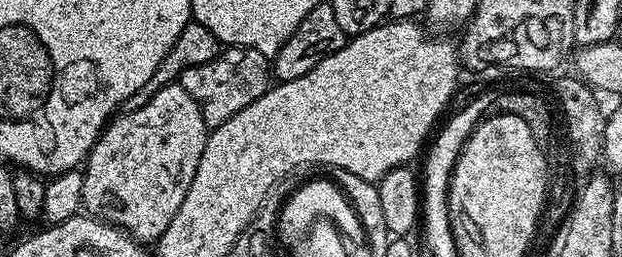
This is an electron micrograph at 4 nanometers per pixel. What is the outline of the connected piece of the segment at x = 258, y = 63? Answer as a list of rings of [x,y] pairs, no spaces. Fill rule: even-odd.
[[[226,46],[219,51],[216,58],[212,58],[212,62],[204,62],[204,66],[188,66],[188,70],[184,70],[181,74],[180,83],[200,106],[200,114],[204,118],[207,129],[213,130],[228,122],[232,114],[240,114],[244,106],[252,106],[256,98],[260,98],[272,87],[272,64],[267,56],[260,54],[260,50]]]

